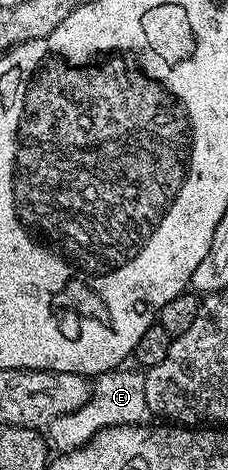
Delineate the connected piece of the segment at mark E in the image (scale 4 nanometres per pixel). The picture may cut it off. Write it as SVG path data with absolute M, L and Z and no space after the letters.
M119 368L110 370L107 374L99 374L93 379L90 399L78 410L70 414L62 414L48 427L48 442L55 451L69 452L85 446L99 430L105 430L107 426L128 426L143 421L148 411L145 404L145 373L137 369L126 370Z

